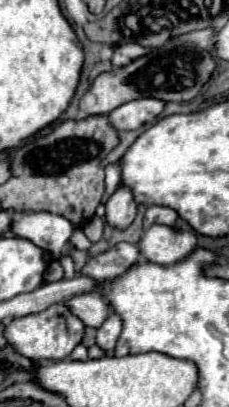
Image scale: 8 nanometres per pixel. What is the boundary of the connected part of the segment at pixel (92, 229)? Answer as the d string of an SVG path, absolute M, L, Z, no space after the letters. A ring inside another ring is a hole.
M92 217L84 227L82 227L84 235L92 241L92 243L98 243L102 239L102 233L104 233L104 223L102 223L102 217Z

